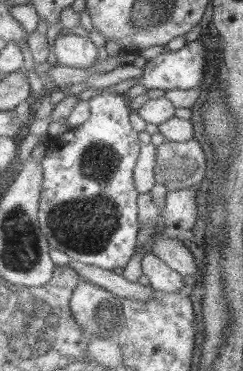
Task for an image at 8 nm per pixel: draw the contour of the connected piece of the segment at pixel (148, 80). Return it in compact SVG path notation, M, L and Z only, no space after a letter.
M198 39L175 51L163 50L142 67L138 84L165 91L196 88L203 78L203 67L207 66L204 60L206 51Z

